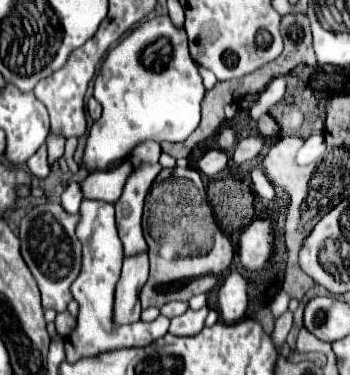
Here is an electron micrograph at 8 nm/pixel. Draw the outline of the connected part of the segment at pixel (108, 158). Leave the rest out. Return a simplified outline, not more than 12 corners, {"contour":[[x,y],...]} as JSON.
{"contour":[[170,17],[136,27],[94,81],[84,151],[106,169],[186,141],[204,85]]}

